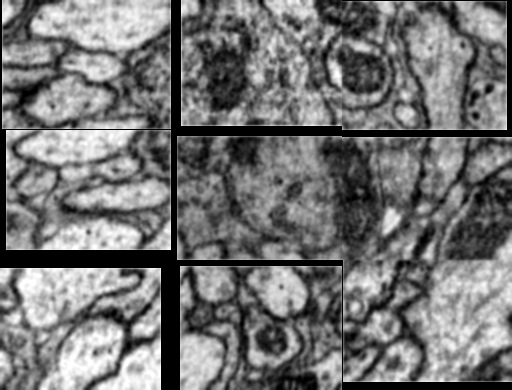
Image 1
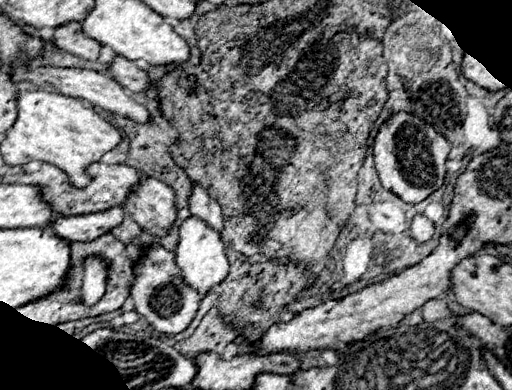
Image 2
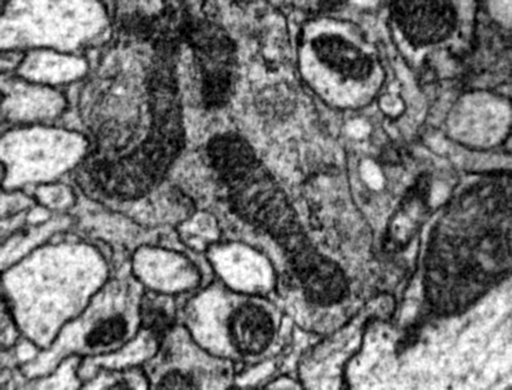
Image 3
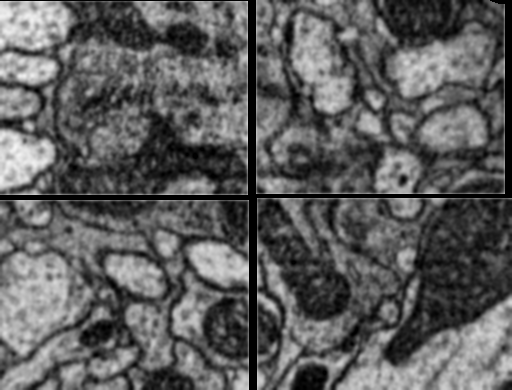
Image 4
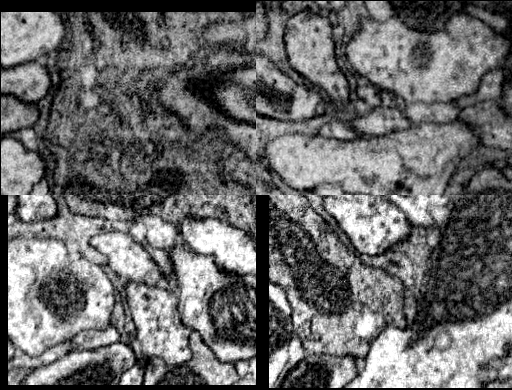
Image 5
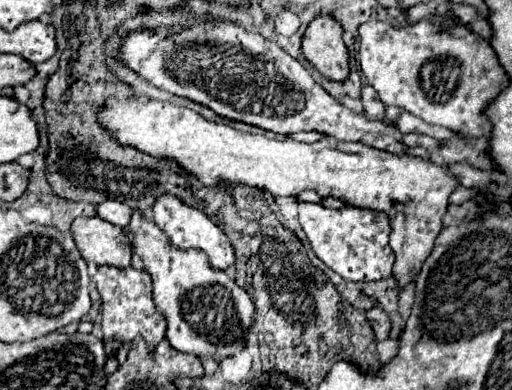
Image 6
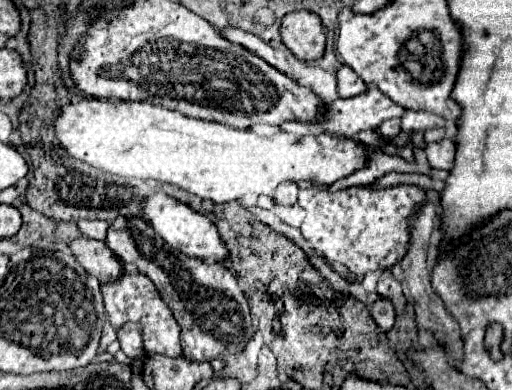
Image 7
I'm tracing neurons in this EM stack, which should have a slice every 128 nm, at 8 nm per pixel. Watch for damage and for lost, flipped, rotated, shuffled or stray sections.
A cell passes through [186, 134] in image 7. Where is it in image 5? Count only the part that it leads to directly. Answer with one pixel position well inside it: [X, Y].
[408, 172]

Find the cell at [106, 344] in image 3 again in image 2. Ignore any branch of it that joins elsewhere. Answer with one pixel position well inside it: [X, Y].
[111, 185]

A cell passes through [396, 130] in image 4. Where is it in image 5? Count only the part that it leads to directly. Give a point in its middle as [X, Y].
[378, 121]

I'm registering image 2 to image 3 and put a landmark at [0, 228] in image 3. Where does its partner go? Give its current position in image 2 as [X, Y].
[42, 51]

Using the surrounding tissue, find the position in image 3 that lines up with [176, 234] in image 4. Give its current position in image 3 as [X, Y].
[183, 229]

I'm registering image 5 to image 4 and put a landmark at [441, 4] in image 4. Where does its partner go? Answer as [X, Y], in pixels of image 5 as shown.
[448, 6]

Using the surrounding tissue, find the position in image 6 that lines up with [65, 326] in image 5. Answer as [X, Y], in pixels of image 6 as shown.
[42, 306]

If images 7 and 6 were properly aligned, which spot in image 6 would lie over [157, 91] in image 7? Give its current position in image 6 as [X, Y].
[171, 79]

